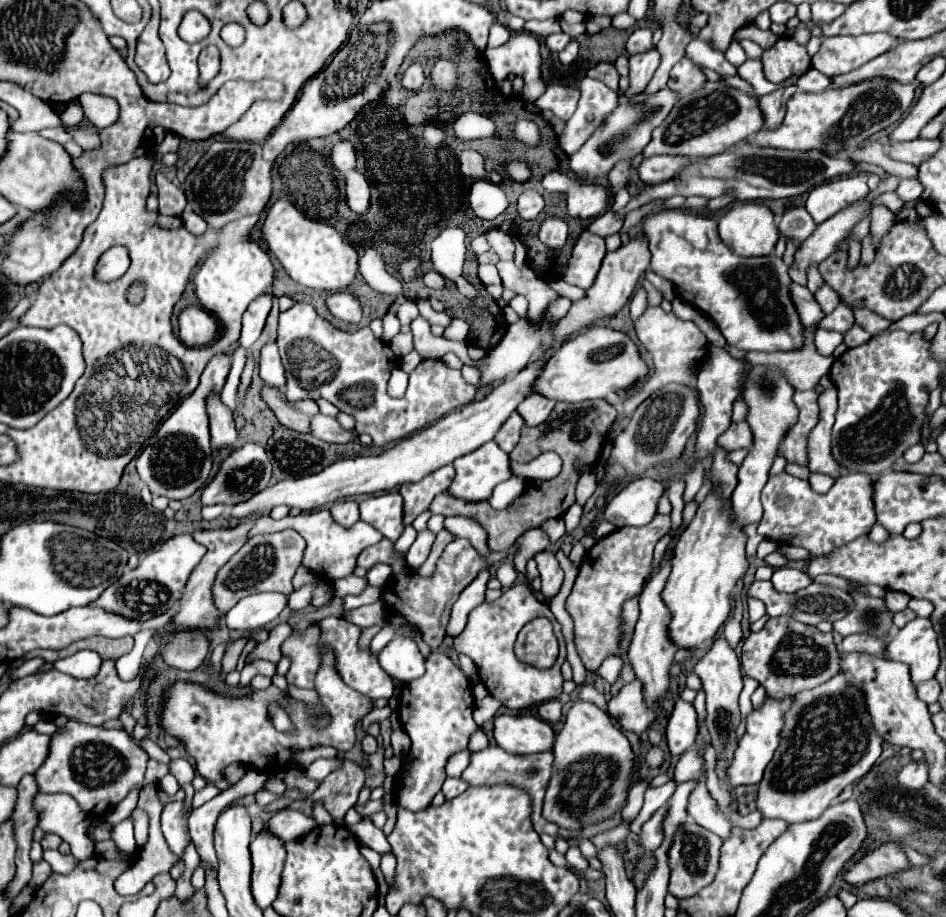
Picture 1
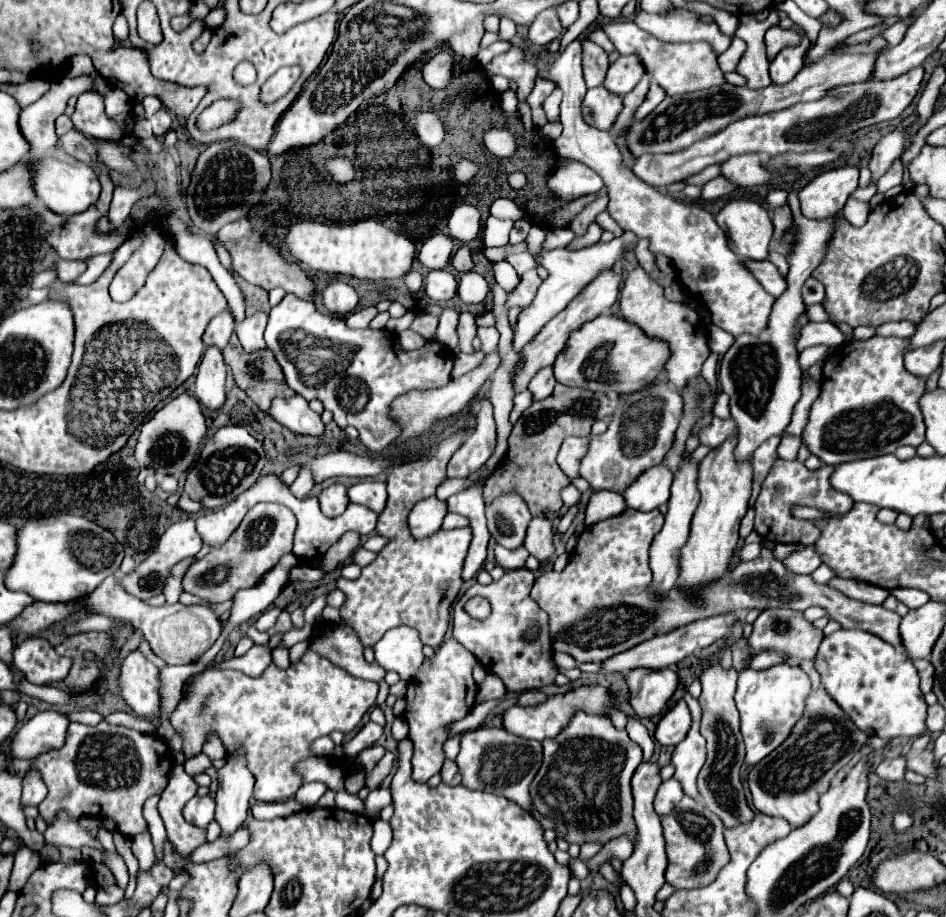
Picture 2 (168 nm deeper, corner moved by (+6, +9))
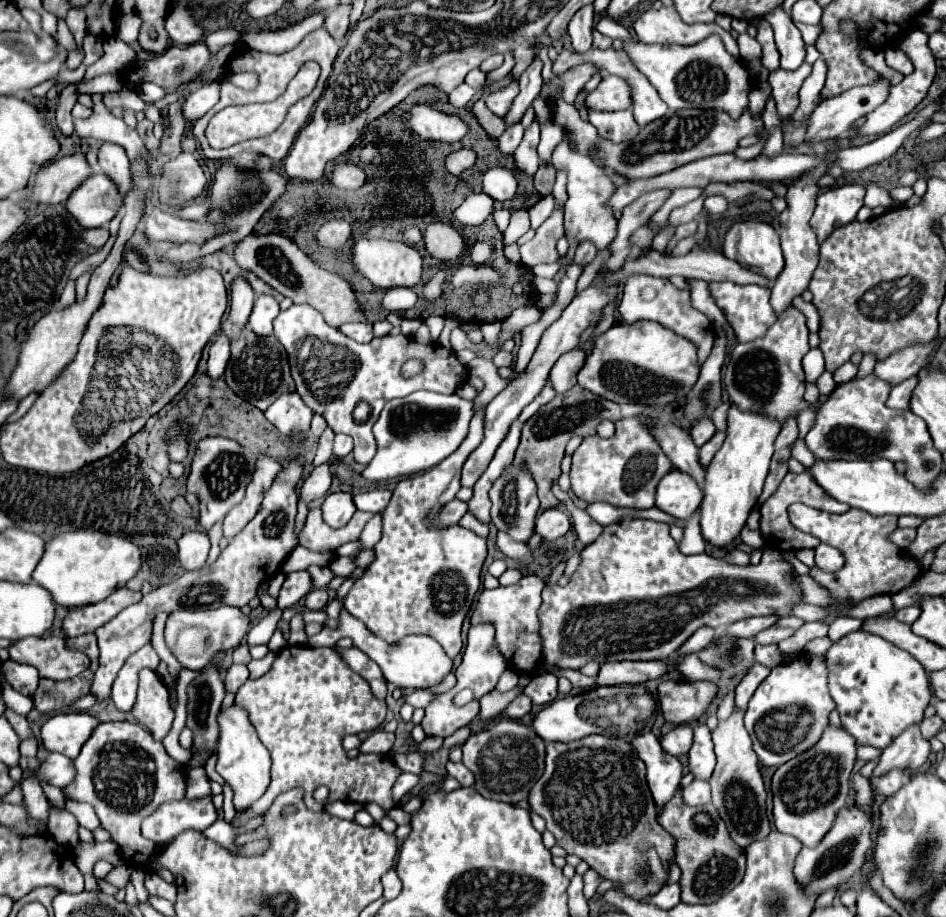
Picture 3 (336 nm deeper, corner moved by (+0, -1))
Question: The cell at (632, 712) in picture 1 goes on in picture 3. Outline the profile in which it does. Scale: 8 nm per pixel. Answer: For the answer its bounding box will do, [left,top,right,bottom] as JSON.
[658,681,716,725]

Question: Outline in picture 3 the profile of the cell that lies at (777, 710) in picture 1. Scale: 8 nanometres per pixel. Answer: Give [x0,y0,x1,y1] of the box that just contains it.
[744,655,836,767]

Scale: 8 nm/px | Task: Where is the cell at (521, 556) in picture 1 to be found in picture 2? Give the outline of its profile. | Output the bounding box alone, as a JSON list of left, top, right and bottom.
[486,495,532,549]

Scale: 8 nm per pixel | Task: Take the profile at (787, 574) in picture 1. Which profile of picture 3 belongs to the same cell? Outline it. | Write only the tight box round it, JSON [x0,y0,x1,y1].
[816,543,844,573]

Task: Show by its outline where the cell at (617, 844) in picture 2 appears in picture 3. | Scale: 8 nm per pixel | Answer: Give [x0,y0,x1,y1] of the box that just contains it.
[584,869,602,899]

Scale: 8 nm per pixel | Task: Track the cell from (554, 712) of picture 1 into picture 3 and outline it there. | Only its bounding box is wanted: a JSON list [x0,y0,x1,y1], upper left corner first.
[506,695,532,719]

